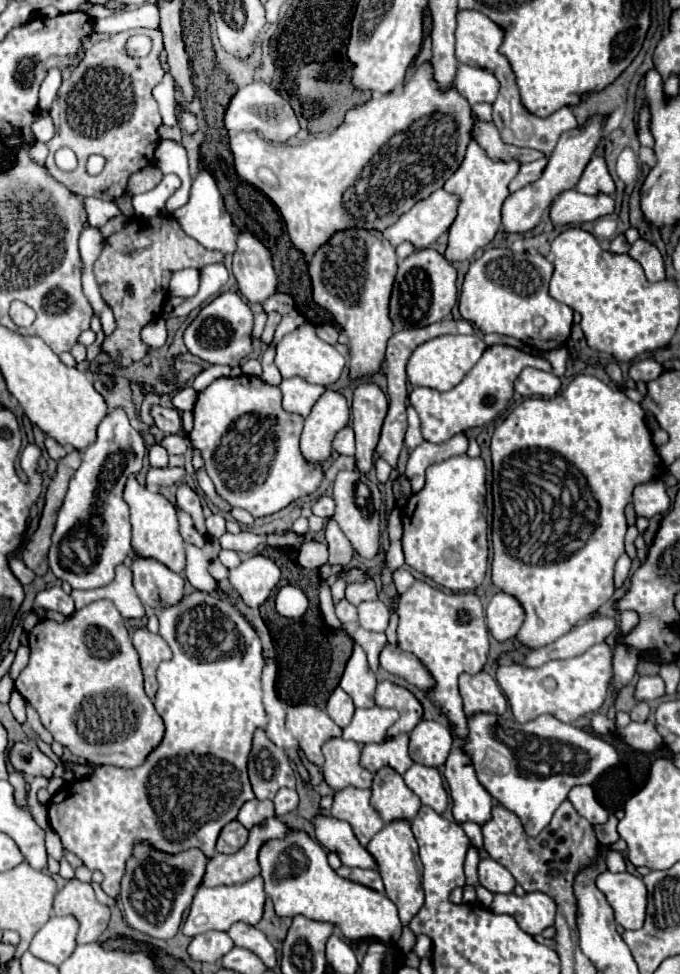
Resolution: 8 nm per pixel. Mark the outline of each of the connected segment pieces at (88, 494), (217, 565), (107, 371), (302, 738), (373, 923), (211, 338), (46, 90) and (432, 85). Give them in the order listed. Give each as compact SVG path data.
M114 408L98 424L96 442L82 454L82 464L70 480L68 494L58 512L52 546L48 552L50 570L56 578L78 590L94 590L114 580L114 568L132 552L128 504L122 498L128 476L138 474L146 448L138 430L130 426L124 408Z
M218 558L210 562L209 572L218 582L228 577L228 569L219 561Z
M170 216L162 218L138 218L126 230L112 234L100 258L94 264L94 274L102 292L104 302L112 308L116 330L108 334L102 342L102 352L110 356L110 362L98 366L98 374L112 378L116 368L126 368L142 360L148 352L148 346L140 338L140 330L160 318L162 304L168 296L170 276L184 268L202 268L208 264L222 264L224 254L208 250L198 244L194 238L182 232L180 224Z
M312 704L290 706L286 716L286 728L300 742L306 758L318 766L324 764L322 744L342 734L342 728L336 726L324 710Z
M290 830L282 840L268 840L258 854L266 894L272 898L278 916L306 916L310 920L332 922L348 940L376 938L396 944L402 932L396 906L386 894L340 878L328 864L328 852L316 838L302 830Z
M224 292L200 310L196 320L186 328L184 342L194 356L208 364L228 364L230 368L238 368L240 362L252 352L252 326L254 314L244 298L236 292Z
M50 68L42 86L40 86L40 110L48 110L52 100L56 98L58 88L62 86L62 70L60 68Z
M426 60L416 68L412 78L394 92L380 94L378 98L372 96L362 106L348 110L344 122L332 136L290 146L268 142L256 132L238 132L230 136L230 150L234 154L236 174L262 190L276 204L286 222L292 244L306 256L306 260L310 260L314 248L324 244L334 232L358 226L384 230L418 200L442 188L462 162L466 146L472 140L472 126L474 116L468 100L456 88L440 88L434 80L434 66Z

